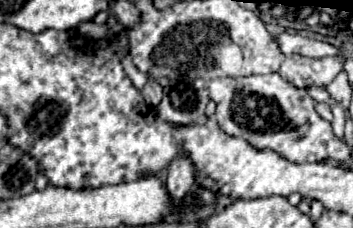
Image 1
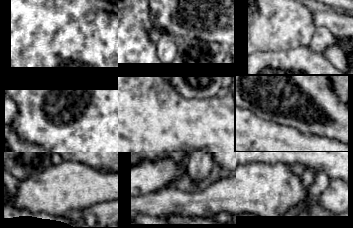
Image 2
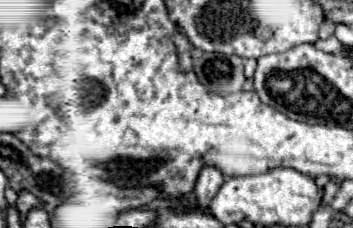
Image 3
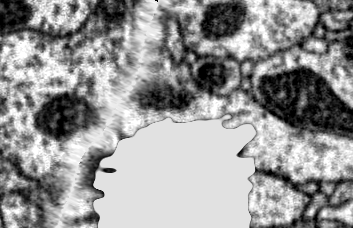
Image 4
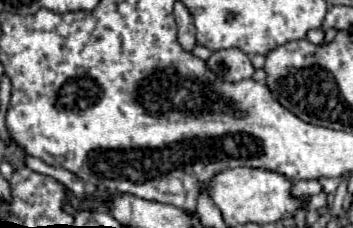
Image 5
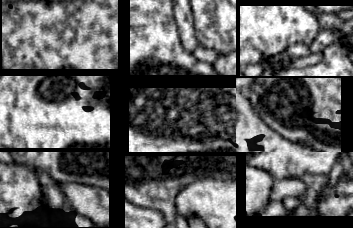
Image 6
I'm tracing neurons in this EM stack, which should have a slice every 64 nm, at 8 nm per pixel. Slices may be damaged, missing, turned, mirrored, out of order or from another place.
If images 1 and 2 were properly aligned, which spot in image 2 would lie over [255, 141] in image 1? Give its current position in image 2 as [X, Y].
[265, 117]

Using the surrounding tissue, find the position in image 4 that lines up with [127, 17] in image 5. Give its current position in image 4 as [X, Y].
[111, 38]

